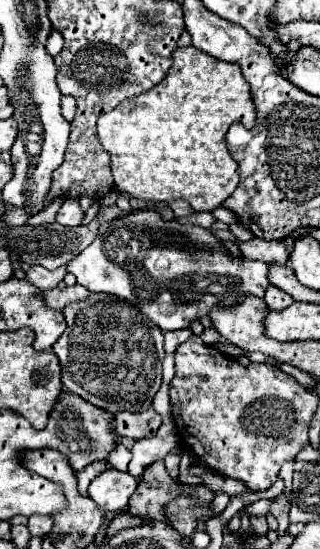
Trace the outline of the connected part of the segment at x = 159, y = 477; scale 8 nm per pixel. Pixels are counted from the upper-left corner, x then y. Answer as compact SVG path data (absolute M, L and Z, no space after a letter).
M156 461L154 465L146 467L144 481L138 485L134 495L130 497L128 513L140 515L144 523L150 521L164 521L164 505L172 501L176 495L196 495L202 503L208 503L214 499L214 491L206 487L188 487L178 481L172 481L164 463Z

